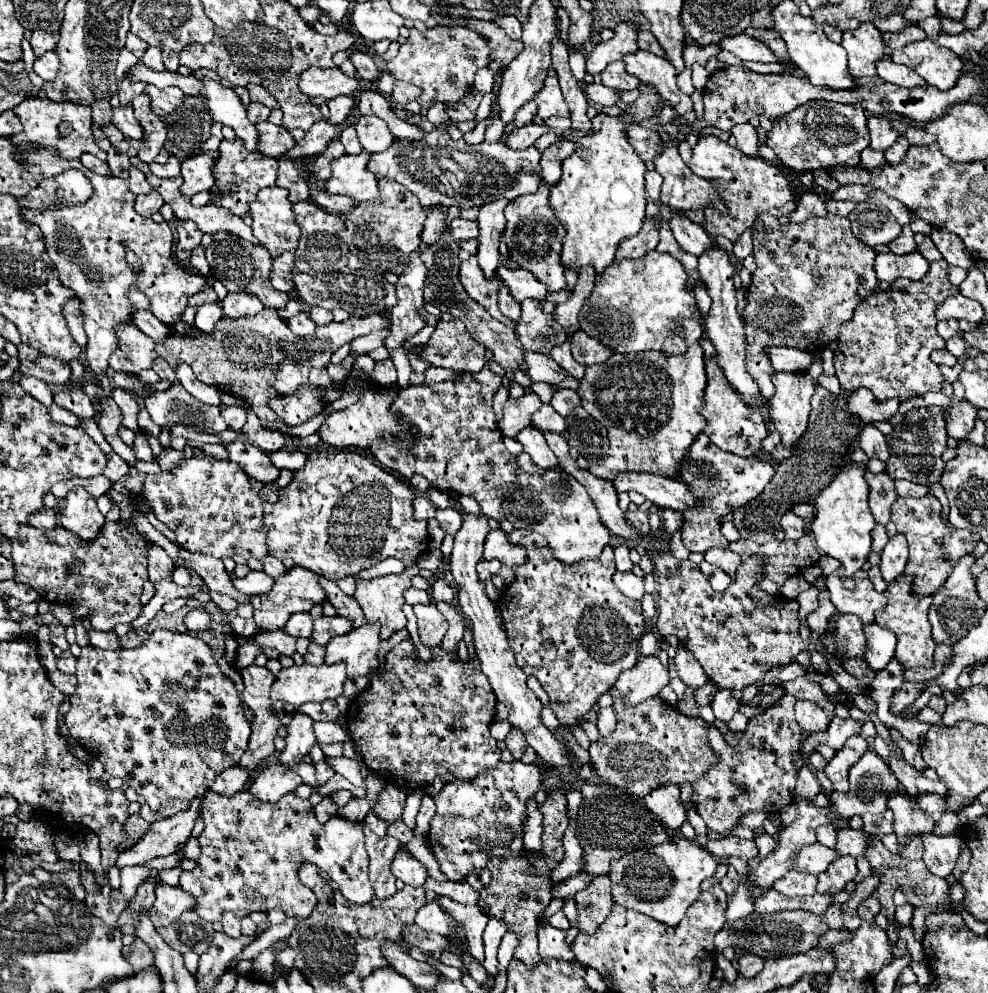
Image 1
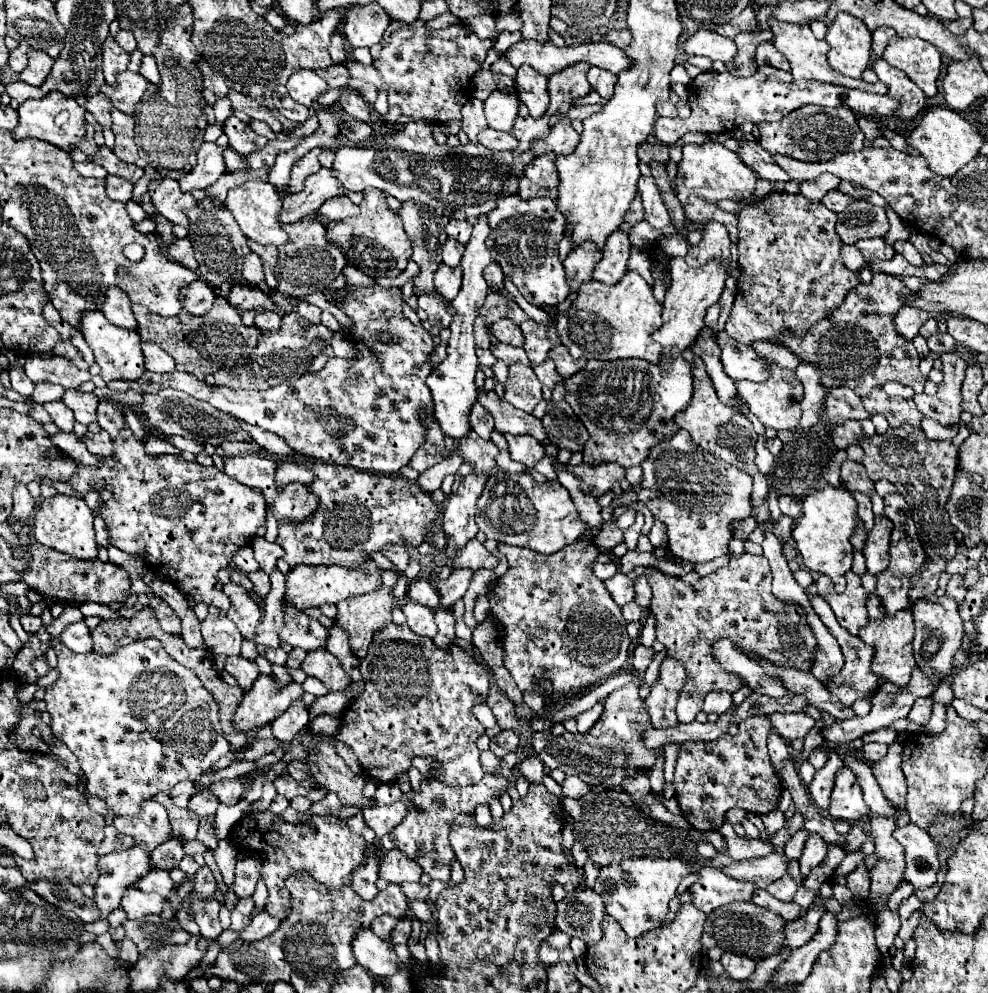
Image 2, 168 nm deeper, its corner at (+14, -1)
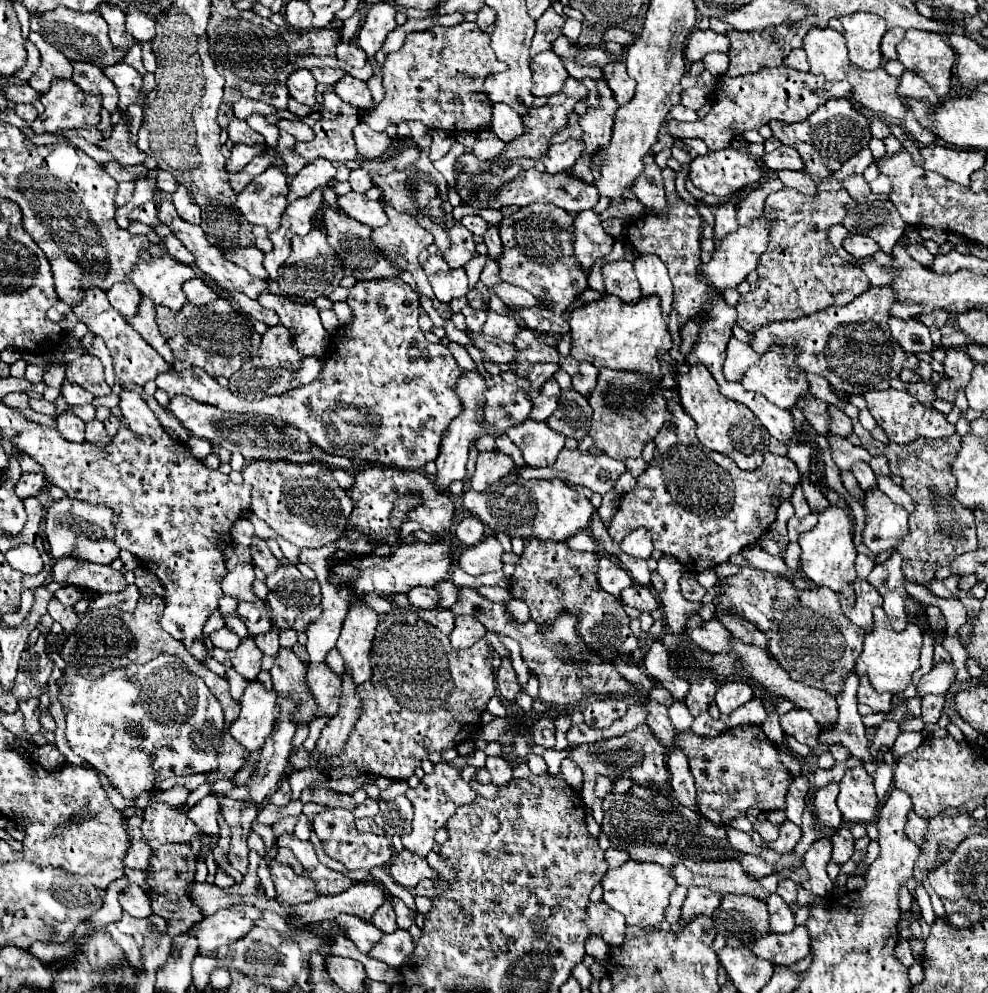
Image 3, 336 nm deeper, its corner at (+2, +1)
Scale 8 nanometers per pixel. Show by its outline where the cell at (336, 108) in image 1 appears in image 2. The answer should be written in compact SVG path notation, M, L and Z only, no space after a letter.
M310 116L300 128L296 128L296 132L292 132L290 136L308 136L308 134L312 134L312 132L316 132L318 130L318 120L316 120L316 116Z

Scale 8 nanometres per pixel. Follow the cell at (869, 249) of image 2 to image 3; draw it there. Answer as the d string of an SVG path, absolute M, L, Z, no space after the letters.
M862 234L846 236L844 242L842 242L842 248L846 252L850 252L854 258L870 258L876 250L880 250L872 238L862 236Z

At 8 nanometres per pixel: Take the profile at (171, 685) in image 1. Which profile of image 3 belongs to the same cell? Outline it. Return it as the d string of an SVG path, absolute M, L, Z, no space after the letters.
M160 654L144 666L112 670L96 682L82 678L68 666L64 678L68 682L60 688L58 700L66 714L66 740L80 758L108 776L124 798L130 800L144 792L156 792L158 784L170 776L208 774L216 768L216 750L224 734L222 708L200 676L178 666L174 668L174 656Z

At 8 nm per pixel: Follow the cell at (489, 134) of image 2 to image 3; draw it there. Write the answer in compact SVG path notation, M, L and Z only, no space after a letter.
M484 130L484 132L476 134L476 142L472 146L472 154L480 162L486 162L486 160L496 158L504 150L504 146L506 144L502 140L498 140L496 134L492 134L492 130Z

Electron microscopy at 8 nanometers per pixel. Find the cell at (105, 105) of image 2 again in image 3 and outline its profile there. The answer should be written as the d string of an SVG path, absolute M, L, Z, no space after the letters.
M72 62L74 74L72 80L88 94L96 94L102 98L102 106L114 114L118 112L118 94L116 86L102 74L100 68L96 68L90 62Z

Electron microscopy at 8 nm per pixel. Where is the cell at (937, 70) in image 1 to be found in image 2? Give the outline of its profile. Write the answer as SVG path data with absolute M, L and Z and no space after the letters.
M894 36L888 42L882 58L890 66L902 70L914 84L922 88L926 96L934 96L938 92L936 82L942 70L942 56L930 42Z

